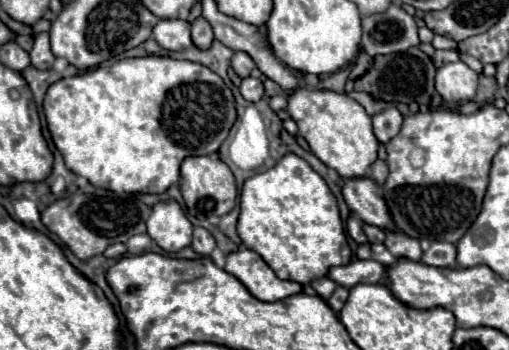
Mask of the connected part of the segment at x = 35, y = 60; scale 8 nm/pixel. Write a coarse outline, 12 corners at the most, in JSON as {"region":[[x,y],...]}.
{"region":[[48,32],[36,36],[30,50],[32,66],[50,70],[54,54],[50,50]]}

